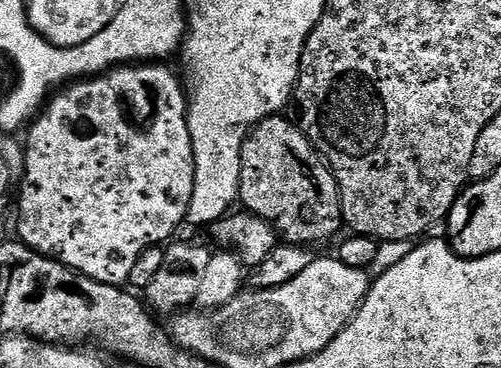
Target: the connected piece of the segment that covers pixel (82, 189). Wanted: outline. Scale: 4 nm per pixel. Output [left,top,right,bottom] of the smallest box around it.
[19,63,195,286]

